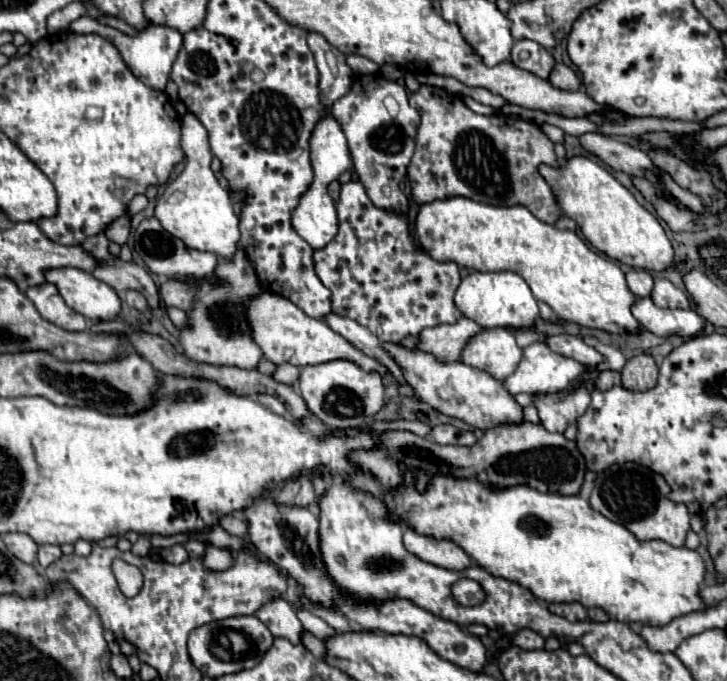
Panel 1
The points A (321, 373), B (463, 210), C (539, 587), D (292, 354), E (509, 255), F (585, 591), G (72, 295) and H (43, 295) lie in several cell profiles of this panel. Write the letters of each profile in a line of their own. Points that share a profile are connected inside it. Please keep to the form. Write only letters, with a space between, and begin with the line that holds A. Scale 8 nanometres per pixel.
A
B E
C F
D
G
H

